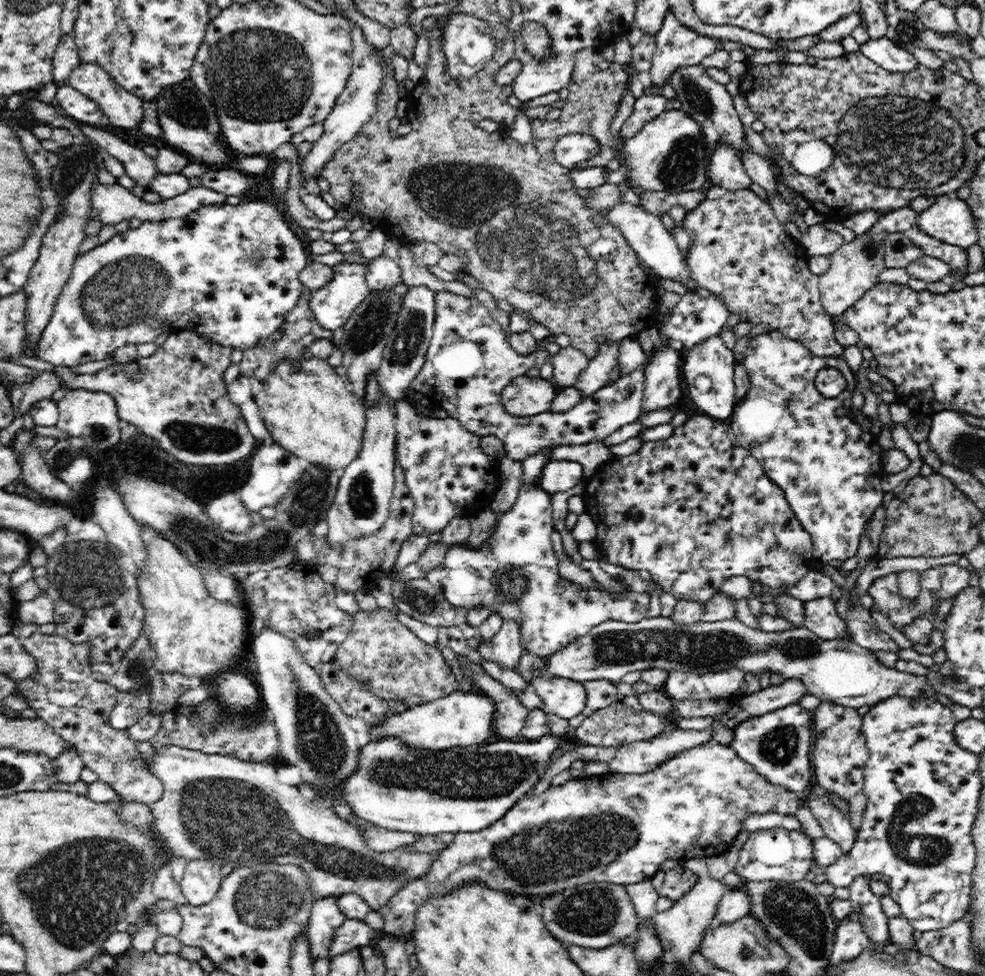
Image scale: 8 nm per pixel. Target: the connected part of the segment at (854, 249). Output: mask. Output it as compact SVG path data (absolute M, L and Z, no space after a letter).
M874 224L867 232L858 235L850 242L845 242L830 257L830 268L819 276L820 300L826 313L830 316L841 316L867 290L877 283L880 272L886 268L884 262L883 243L888 232Z

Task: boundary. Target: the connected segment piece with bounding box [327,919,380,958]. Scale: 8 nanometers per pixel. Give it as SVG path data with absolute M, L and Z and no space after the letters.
M346 919L334 932L332 944L328 948L328 957L344 954L349 949L363 947L374 942L379 932L371 929L364 921Z

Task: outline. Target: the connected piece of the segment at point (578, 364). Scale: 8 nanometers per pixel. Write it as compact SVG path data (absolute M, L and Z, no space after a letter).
M571 346L561 348L558 354L551 356L549 360L553 366L553 377L556 384L564 387L574 387L574 384L578 382L578 376L589 363L588 357Z

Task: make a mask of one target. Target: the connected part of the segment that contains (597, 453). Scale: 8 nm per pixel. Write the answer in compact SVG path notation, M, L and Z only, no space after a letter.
M602 441L589 442L588 444L555 446L549 450L549 457L552 461L569 460L582 465L583 474L586 480L594 478L594 472L598 468L608 466L608 460L615 459L609 451L610 446L606 446Z

